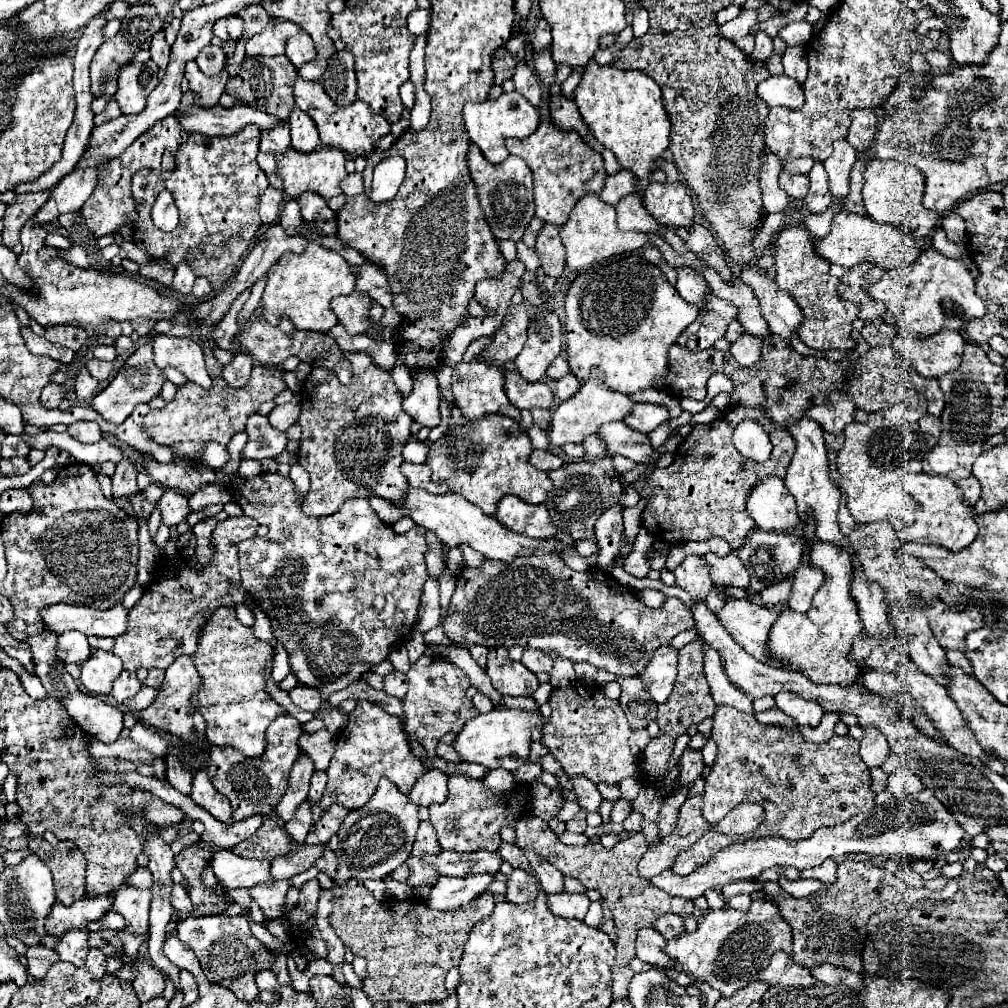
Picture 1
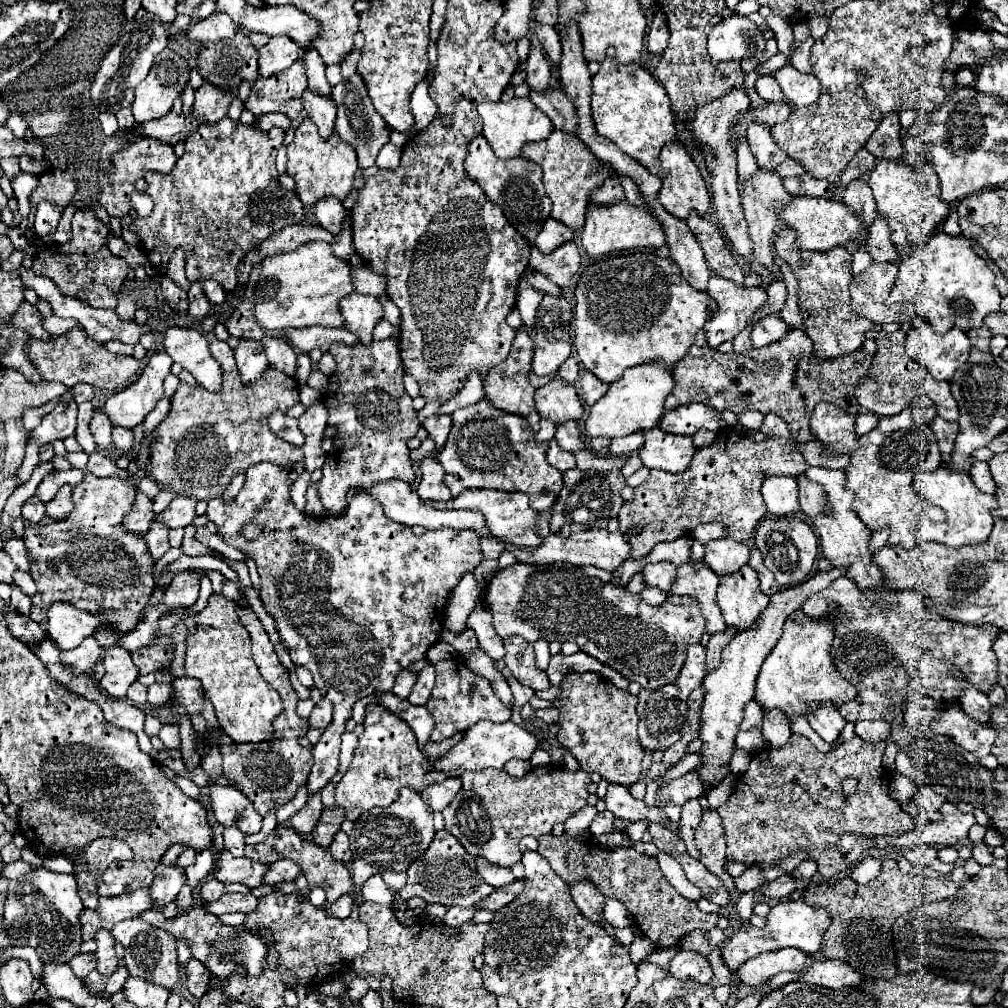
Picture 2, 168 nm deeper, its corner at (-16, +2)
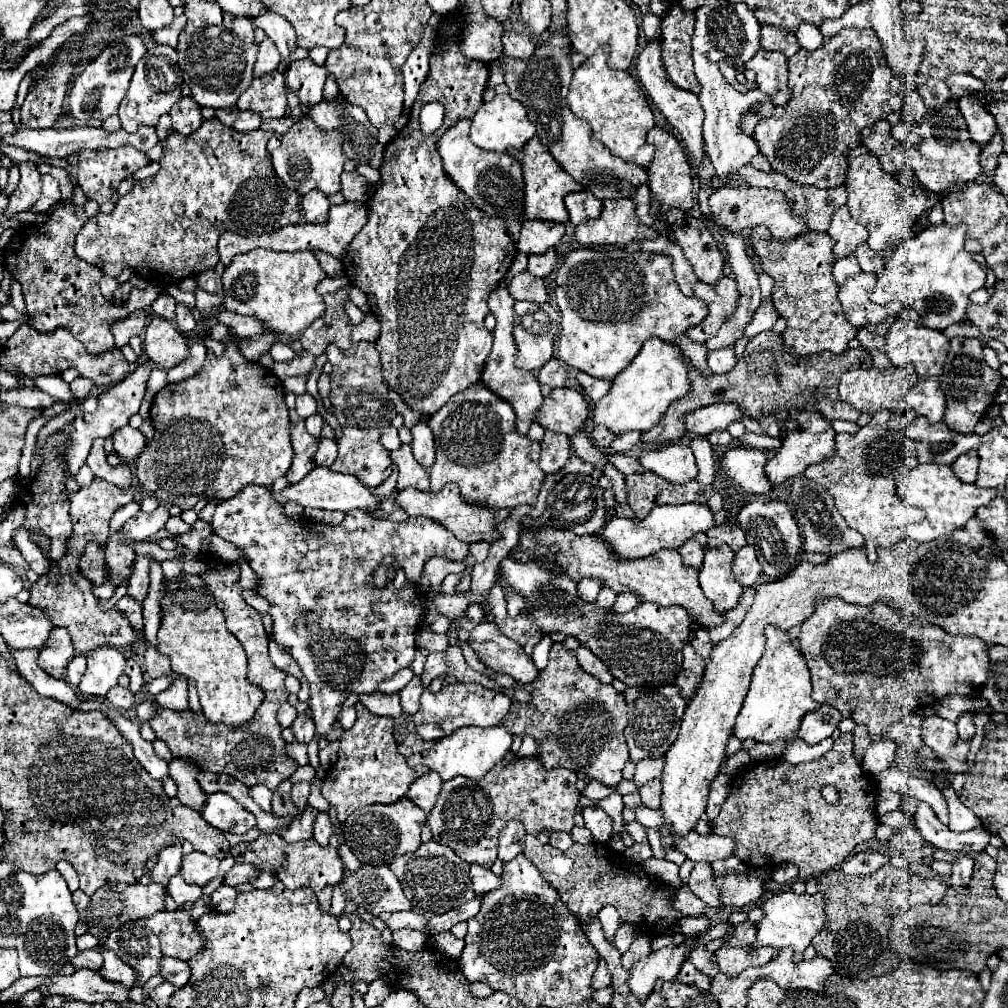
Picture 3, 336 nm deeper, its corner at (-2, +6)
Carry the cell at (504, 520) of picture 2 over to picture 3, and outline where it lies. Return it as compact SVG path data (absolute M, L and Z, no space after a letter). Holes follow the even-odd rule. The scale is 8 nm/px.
M446 485L438 493L422 493L418 489L406 487L398 491L396 505L400 505L408 517L428 517L440 525L444 525L456 539L464 543L478 543L478 541L496 541L498 539L498 529L494 527L494 509L478 509L474 505L466 505L458 493L458 485Z

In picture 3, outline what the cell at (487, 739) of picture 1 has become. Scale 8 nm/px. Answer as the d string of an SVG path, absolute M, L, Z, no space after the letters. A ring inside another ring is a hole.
M496 725L496 727L490 727L490 729L478 729L478 727L458 729L456 733L452 733L450 737L444 737L442 741L436 741L432 749L422 753L422 763L428 769L436 771L442 777L442 781L448 781L456 775L480 779L494 765L498 765L504 759L504 755L510 751L512 739L514 739L514 735L508 733L502 725Z

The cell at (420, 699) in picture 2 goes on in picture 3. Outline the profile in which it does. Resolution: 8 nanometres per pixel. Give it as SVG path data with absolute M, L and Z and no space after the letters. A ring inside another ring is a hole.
M414 677L414 679L400 691L400 699L402 699L402 709L404 709L404 713L414 715L414 713L418 711L422 691L424 691L424 687L422 687L420 677Z

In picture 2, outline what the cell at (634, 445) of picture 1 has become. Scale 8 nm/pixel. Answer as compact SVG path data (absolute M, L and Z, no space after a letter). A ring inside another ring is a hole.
M658 427L644 429L644 445L638 451L644 467L664 469L670 473L682 473L696 451L690 435L664 433Z

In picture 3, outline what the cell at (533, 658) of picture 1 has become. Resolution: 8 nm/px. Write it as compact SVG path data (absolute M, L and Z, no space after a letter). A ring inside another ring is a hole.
M582 645L576 653L578 653L578 661L580 661L582 669L586 669L586 673L598 677L602 683L612 683L614 681L612 673L606 669L606 665L586 645Z

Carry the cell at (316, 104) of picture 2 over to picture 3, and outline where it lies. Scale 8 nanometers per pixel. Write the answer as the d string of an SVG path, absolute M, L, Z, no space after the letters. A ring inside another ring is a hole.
M312 59L294 61L286 71L286 81L290 83L292 89L298 91L300 103L306 103L306 105L314 105L322 101L322 89L324 89L326 77L328 77L326 69L316 65Z

